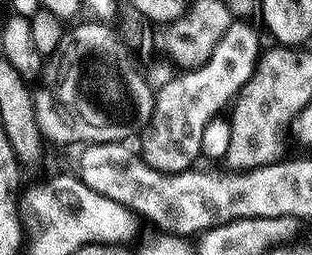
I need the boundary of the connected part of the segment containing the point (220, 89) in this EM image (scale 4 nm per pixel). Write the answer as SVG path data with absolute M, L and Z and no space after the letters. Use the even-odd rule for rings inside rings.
M235 19L231 27L219 39L215 51L210 57L204 58L190 73L178 72L166 86L156 90L153 101L153 114L149 117L149 126L145 129L145 138L139 144L139 152L142 160L152 169L160 173L184 173L194 168L193 160L202 156L200 143L202 142L203 129L211 119L222 112L221 105L228 106L236 98L247 79L251 79L253 69L257 65L259 48L257 49L257 33L241 19Z

